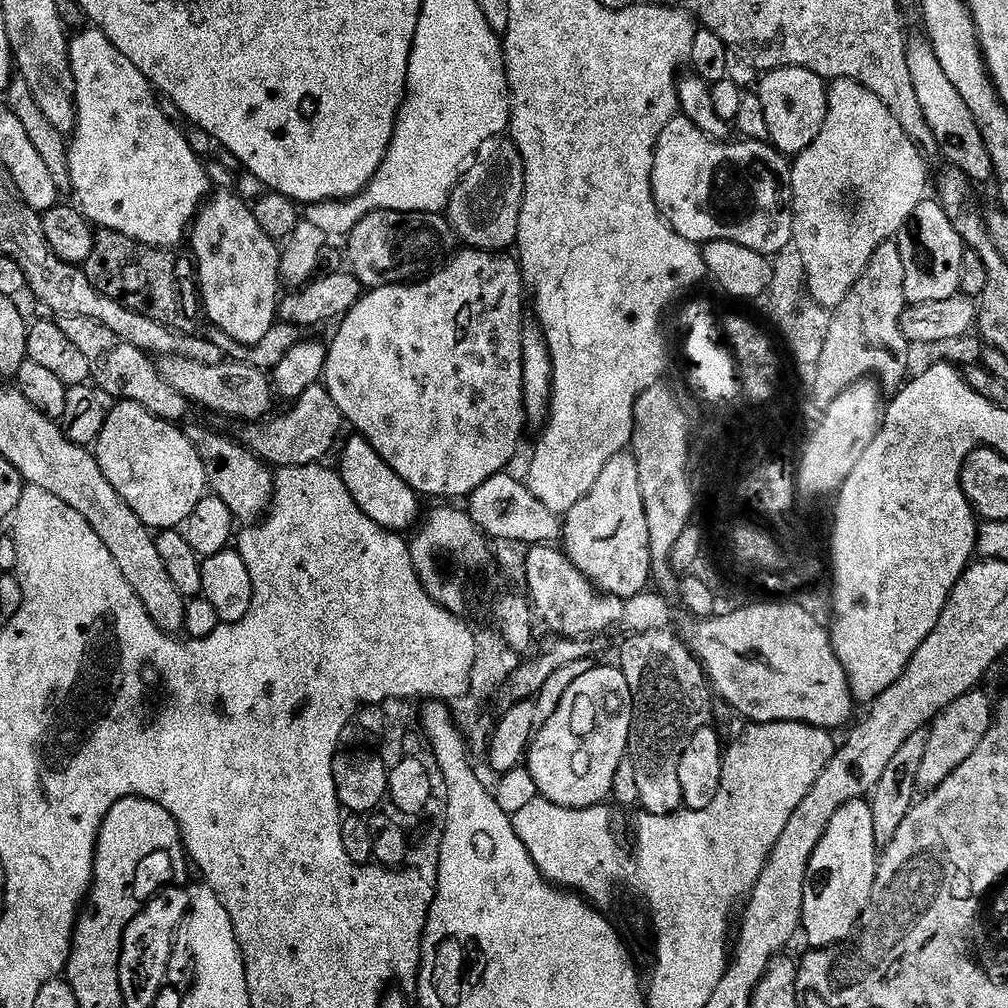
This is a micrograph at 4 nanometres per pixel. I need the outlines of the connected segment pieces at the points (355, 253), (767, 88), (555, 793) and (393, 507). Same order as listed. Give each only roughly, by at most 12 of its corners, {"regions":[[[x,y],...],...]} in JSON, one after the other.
{"regions":[[[371,212],[346,238],[363,289],[443,267],[458,237],[432,212]],[[763,73],[758,95],[768,140],[789,158],[822,130],[823,76]],[[595,666],[536,729],[526,770],[563,808],[612,796],[632,695]],[[363,436],[343,441],[338,471],[366,518],[407,533],[421,497]]]}

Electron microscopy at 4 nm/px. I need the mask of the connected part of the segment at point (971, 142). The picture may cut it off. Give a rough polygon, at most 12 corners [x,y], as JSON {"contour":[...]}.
{"contour":[[923,35],[906,66],[939,155],[973,182],[990,150]]}

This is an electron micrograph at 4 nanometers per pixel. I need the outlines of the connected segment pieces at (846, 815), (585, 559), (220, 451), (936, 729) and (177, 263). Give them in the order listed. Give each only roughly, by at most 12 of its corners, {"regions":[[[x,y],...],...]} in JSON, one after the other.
{"regions":[[[869,801],[830,818],[802,902],[809,949],[843,944],[872,901]],[[631,451],[563,517],[568,561],[624,600],[653,579]],[[187,425],[211,491],[237,521],[267,513],[274,472],[235,439]],[[994,700],[950,702],[927,729],[917,785],[946,782],[990,730]],[[96,232],[82,271],[114,302],[192,334],[193,261]]]}

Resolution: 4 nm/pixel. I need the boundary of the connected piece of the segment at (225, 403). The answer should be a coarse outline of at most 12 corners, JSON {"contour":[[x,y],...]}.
{"contour":[[161,356],[185,400],[239,422],[271,413],[274,384],[247,362]]}

